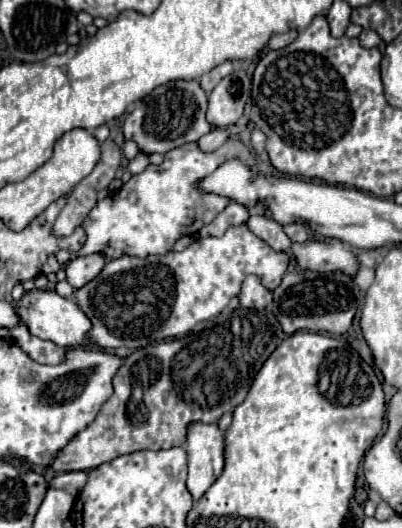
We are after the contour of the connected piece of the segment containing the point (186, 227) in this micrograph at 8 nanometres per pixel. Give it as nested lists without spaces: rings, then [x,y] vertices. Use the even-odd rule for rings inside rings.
[[[229,138],[219,150],[211,154],[201,152],[197,144],[183,144],[181,148],[167,152],[163,164],[149,164],[141,174],[131,176],[131,180],[123,184],[119,192],[109,194],[97,202],[83,222],[87,242],[77,254],[89,256],[99,252],[111,260],[121,258],[123,254],[137,258],[149,254],[167,254],[181,236],[195,236],[227,204],[231,204],[227,196],[201,192],[197,186],[205,176],[209,176],[209,172],[215,172],[215,168],[231,158],[255,168],[255,158],[251,156],[249,148],[235,138]]]

